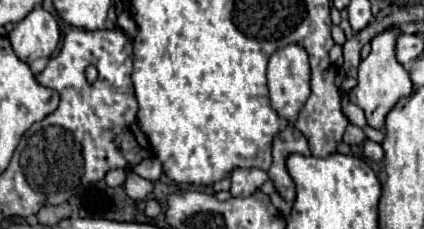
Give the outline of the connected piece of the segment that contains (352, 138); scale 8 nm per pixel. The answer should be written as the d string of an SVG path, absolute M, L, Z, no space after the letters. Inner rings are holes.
M349 125L349 127L345 129L343 141L349 143L349 145L363 145L363 141L365 141L365 133L363 133L363 129L359 129L357 125Z

